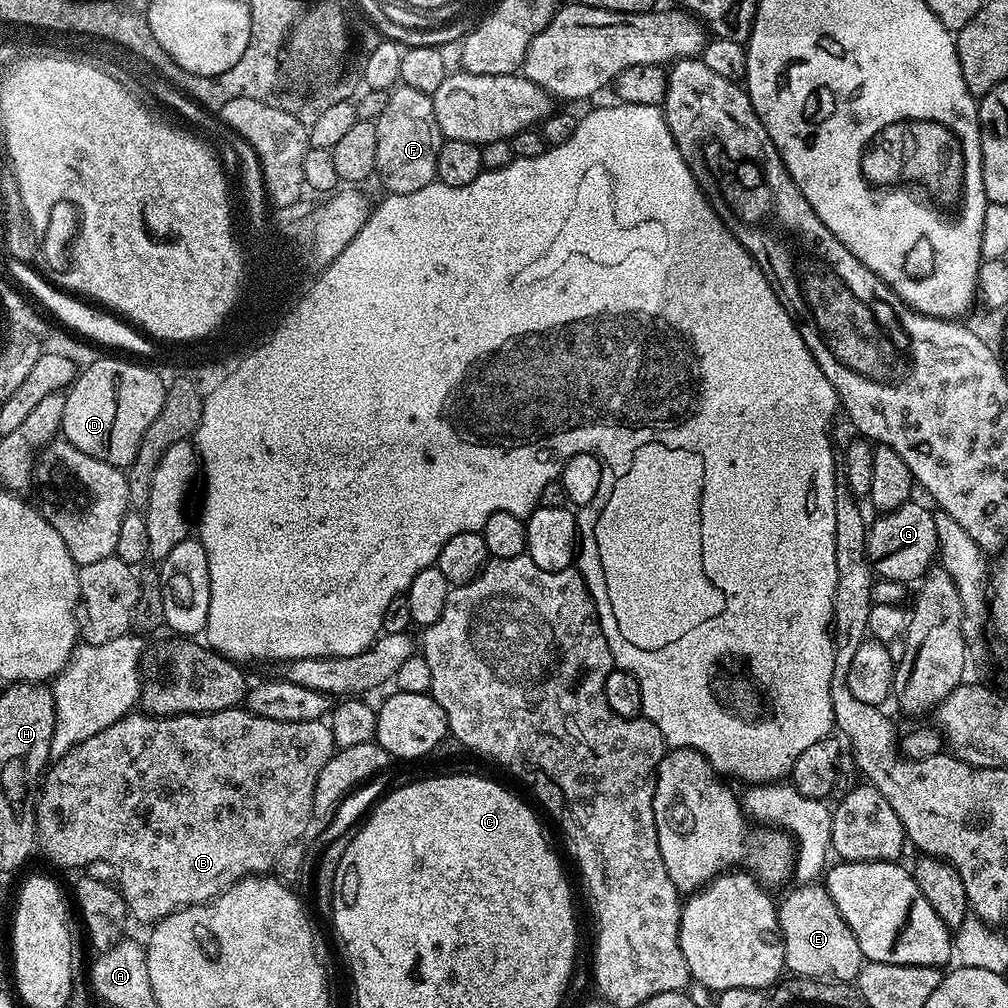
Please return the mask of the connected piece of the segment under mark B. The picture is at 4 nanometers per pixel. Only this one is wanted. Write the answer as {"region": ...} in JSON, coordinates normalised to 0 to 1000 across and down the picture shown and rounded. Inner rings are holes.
{"region":[[[242,700],[225,702],[219,706],[197,706],[162,712],[146,709],[139,704],[132,705],[113,716],[113,720],[105,720],[105,724],[93,728],[93,732],[85,732],[85,736],[73,740],[47,763],[39,783],[40,795],[34,798],[39,844],[44,844],[45,851],[60,861],[83,863],[87,857],[98,853],[111,857],[117,866],[117,880],[130,912],[139,917],[147,917],[146,919],[154,918],[156,913],[165,912],[170,905],[176,905],[179,901],[202,897],[212,892],[243,869],[269,866],[274,860],[276,847],[280,847],[284,839],[295,836],[299,832],[298,828],[301,830],[307,817],[311,816],[312,776],[315,776],[315,767],[319,760],[323,760],[332,742],[328,721],[321,714],[272,716],[272,712],[260,712]]]}

